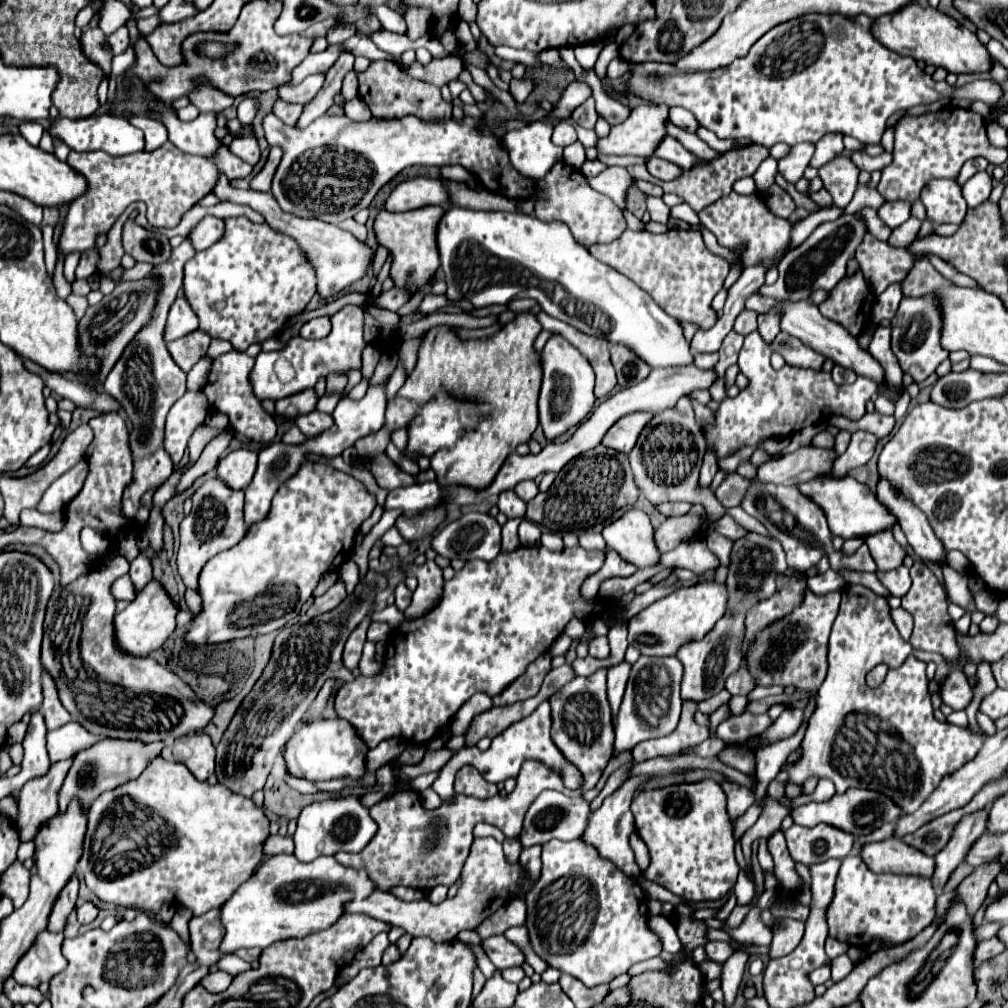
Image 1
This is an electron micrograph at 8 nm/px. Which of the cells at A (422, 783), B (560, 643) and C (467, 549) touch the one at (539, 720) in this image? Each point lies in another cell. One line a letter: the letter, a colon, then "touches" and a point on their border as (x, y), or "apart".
A: touches (434, 779)
B: apart
C: apart

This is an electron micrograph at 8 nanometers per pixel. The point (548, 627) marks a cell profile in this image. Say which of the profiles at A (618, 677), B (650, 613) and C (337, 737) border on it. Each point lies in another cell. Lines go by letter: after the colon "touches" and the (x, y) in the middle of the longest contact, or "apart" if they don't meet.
A: apart
B: apart
C: touches (356, 730)

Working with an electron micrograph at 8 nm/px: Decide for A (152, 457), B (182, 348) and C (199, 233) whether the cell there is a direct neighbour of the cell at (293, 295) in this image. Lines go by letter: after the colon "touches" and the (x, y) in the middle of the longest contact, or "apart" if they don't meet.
A: touches (184, 267)
B: touches (205, 332)
C: touches (216, 241)

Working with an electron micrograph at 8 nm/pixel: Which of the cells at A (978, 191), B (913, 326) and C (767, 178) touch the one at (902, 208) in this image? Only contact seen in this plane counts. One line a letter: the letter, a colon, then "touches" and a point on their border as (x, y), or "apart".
A: apart
B: apart
C: apart

